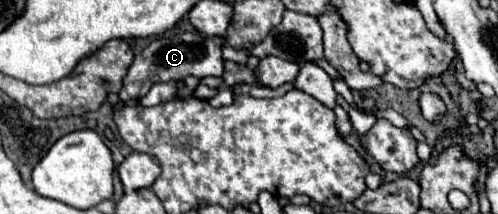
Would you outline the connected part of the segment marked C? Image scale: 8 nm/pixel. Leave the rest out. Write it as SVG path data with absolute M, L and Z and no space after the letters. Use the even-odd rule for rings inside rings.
M183 32L175 36L163 36L153 40L139 56L135 56L127 76L125 84L131 82L143 82L139 96L145 96L149 88L157 82L169 82L169 80L183 80L187 76L223 76L225 60L221 58L221 46L213 42L213 38L197 34L197 32Z

